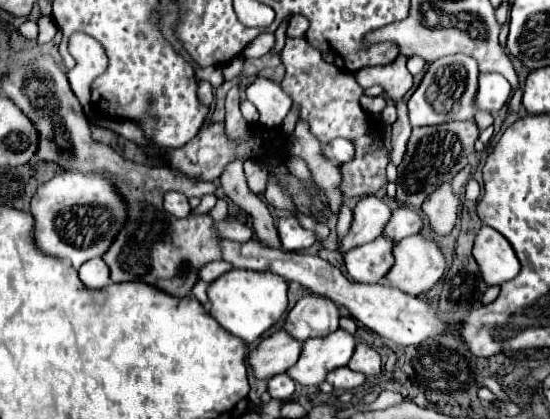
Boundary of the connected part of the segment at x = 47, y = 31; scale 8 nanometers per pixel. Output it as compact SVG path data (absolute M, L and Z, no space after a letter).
M40 16L40 34L38 34L38 42L48 42L54 38L56 34L56 22L52 16Z

